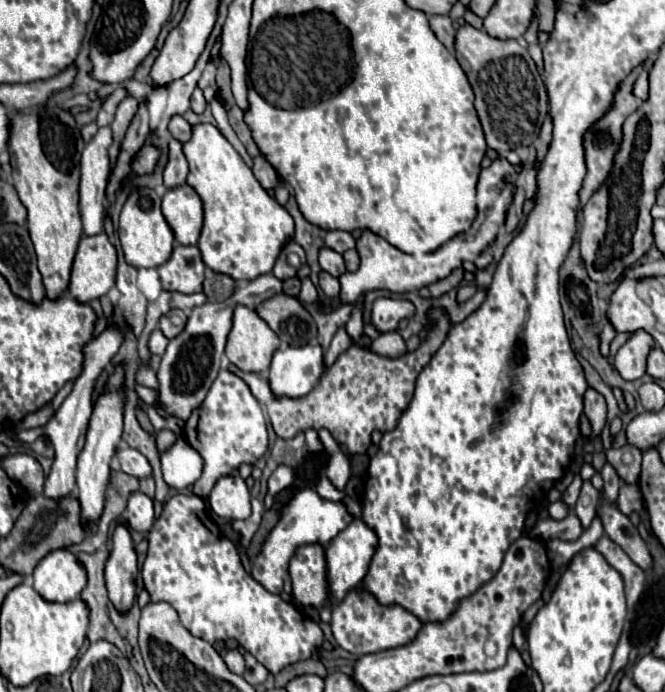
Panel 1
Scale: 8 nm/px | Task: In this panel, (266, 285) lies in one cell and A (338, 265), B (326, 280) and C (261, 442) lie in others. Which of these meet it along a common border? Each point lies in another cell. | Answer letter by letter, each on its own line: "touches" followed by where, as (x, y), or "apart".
A: apart
B: apart
C: touches (208, 390)

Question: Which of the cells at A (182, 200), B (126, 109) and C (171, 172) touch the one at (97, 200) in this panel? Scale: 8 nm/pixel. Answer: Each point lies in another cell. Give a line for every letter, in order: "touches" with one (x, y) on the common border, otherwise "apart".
A: apart
B: touches (109, 147)
C: apart

